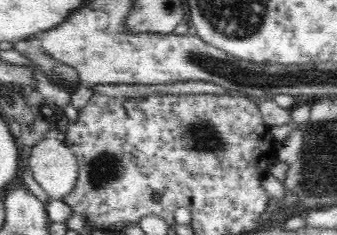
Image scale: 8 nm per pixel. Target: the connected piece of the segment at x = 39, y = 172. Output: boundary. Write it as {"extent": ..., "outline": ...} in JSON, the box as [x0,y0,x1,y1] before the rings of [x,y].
{"extent":[29,137,79,199],"outline":[[[51,137],[32,146],[29,167],[35,181],[53,199],[70,194],[79,177],[74,151],[65,143]]]}

